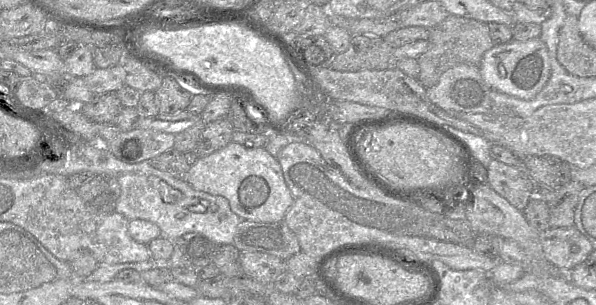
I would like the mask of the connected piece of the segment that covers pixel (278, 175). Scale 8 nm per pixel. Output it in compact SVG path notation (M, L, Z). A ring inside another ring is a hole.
M231 141L225 147L198 158L189 167L184 180L197 191L224 197L242 220L280 222L293 204L278 159L265 148L246 148Z

